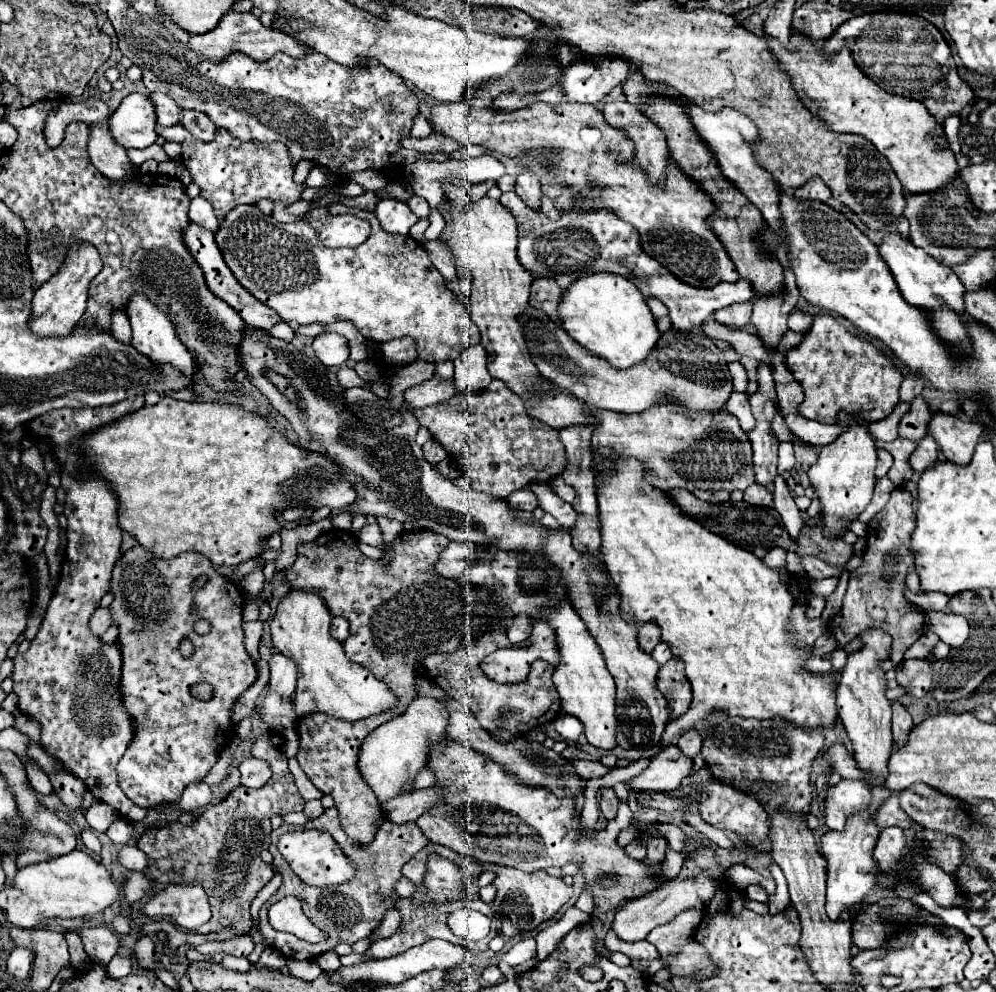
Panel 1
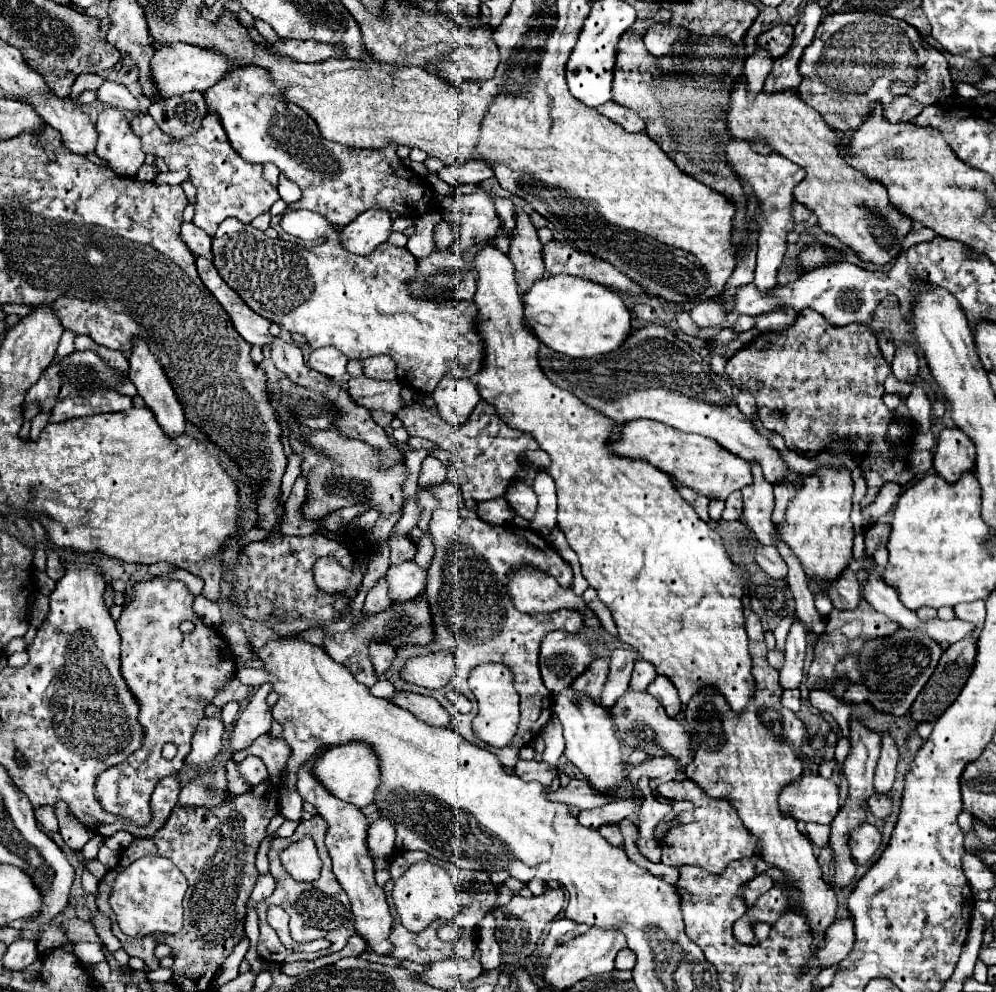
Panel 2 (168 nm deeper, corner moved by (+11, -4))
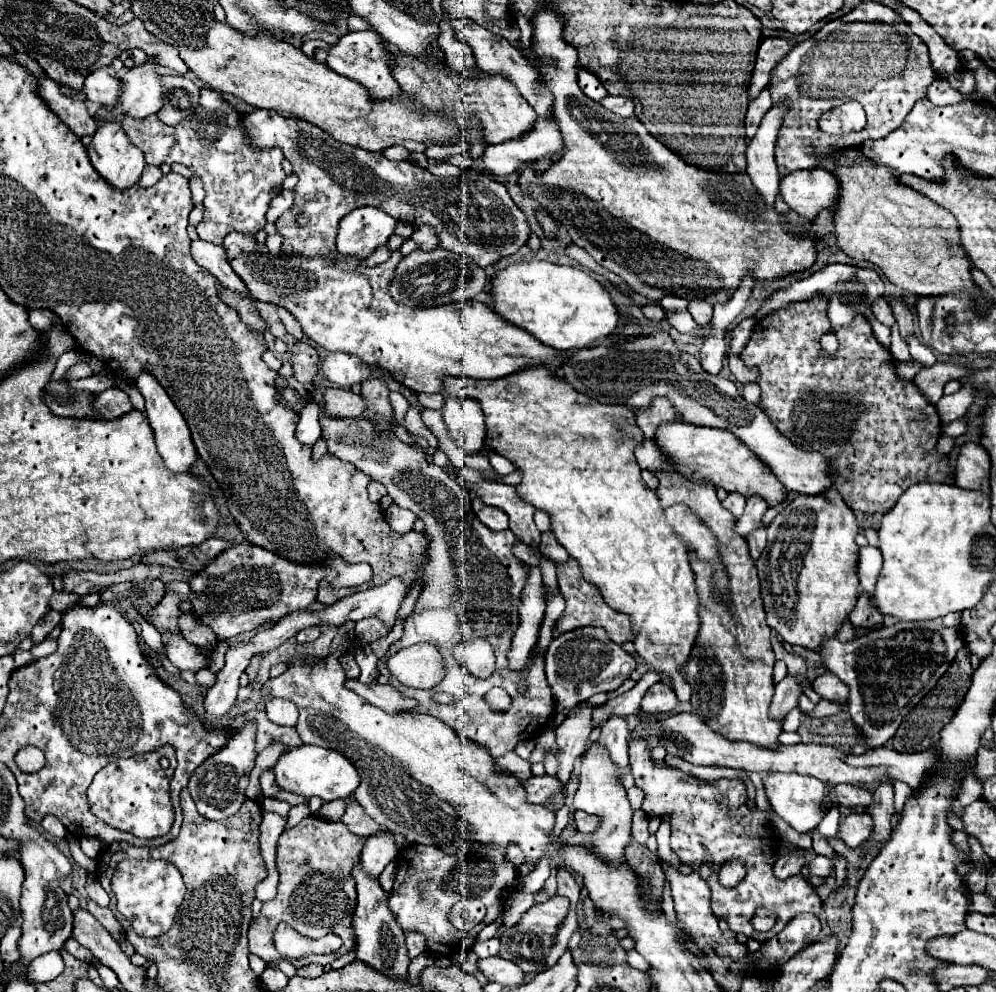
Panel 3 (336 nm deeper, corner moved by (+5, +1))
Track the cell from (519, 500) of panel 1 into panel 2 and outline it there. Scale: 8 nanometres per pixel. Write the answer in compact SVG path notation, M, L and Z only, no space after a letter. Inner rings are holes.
M494 498L478 504L478 516L490 524L510 526L514 518L514 510L510 510L510 504L506 498Z

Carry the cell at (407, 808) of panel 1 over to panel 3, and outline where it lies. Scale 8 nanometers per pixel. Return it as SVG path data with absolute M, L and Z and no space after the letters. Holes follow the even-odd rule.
M382 831L368 839L368 843L362 849L360 863L362 863L362 869L366 875L370 875L372 879L378 879L380 873L384 871L384 867L392 859L396 859L396 855L398 855L398 847L396 847L392 835L388 831Z

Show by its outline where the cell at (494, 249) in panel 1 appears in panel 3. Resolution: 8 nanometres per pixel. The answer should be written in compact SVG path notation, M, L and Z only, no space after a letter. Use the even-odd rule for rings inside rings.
M544 367L524 369L522 373L494 381L444 377L442 397L470 397L480 403L488 429L488 449L506 457L522 473L522 481L516 485L518 497L524 503L532 503L534 509L550 515L550 529L554 537L570 553L570 557L578 561L584 579L600 589L604 601L612 609L630 615L632 627L638 631L634 639L636 653L652 669L662 671L672 679L672 689L678 701L690 701L692 688L678 667L688 661L700 619L694 573L686 551L694 549L700 559L716 565L714 581L716 591L722 597L726 593L728 575L716 555L718 547L710 529L696 515L692 515L686 505L674 505L662 513L656 491L648 489L642 481L642 469L634 457L634 447L642 441L642 433L634 421L632 409L628 411L622 405L602 405L586 395L580 395L566 379L552 375Z

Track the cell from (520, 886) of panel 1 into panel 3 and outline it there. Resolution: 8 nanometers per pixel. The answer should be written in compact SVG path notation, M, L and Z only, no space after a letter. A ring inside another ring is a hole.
M552 897L542 905L534 905L530 907L530 911L524 913L524 917L520 919L518 925L514 927L502 927L502 937L500 937L500 957L508 959L508 961L544 961L550 953L550 947L554 945L558 927L564 923L566 915L568 915L568 905L570 901L566 897Z

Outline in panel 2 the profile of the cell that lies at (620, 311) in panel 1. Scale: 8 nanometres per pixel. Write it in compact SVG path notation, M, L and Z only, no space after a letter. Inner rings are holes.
M576 276L538 280L524 296L524 320L540 342L572 358L592 358L616 352L630 336L632 318L622 298L602 284Z

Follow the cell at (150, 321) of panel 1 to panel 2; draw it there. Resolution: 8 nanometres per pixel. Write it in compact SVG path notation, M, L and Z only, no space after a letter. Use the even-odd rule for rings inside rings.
M134 338L132 354L130 354L130 360L128 360L128 362L130 362L130 368L128 368L128 378L130 378L130 382L138 388L138 394L144 398L146 406L148 406L150 410L154 410L154 416L156 416L158 424L164 428L164 432L166 432L168 436L178 436L178 434L182 434L182 432L184 432L184 422L186 422L184 410L182 410L182 406L180 406L180 402L178 402L178 398L176 398L176 392L174 392L174 388L172 388L168 376L166 376L166 370L162 370L160 358L156 358L156 356L150 352L146 340Z

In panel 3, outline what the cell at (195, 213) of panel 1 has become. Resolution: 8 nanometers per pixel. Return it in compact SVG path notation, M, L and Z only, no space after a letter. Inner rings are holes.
M198 239L192 243L192 257L200 267L204 267L208 273L212 273L226 289L232 289L232 291L240 293L244 299L250 299L248 287L230 267L226 253L224 253L224 247Z

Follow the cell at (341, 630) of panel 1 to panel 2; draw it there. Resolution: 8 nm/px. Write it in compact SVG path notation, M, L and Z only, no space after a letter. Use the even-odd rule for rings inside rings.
M316 626L316 628L308 628L308 630L302 632L302 638L306 638L310 644L318 644L318 646L322 646L322 642L324 642L324 630L322 630L320 626Z

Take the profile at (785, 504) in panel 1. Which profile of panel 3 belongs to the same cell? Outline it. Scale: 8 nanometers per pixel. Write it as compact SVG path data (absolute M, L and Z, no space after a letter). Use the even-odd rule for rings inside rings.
M940 619L900 621L892 627L870 631L864 635L864 645L844 645L838 639L824 643L820 649L822 663L848 685L848 711L858 735L864 739L854 747L854 753L886 745L900 727L900 721L938 683L960 649L964 649L960 631L944 627ZM850 655L854 655L852 661L846 659Z

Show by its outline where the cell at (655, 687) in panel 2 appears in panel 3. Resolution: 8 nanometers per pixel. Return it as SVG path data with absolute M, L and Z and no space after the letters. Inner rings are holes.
M656 683L648 689L640 703L640 711L644 715L664 715L676 707L678 699L674 689L668 683Z

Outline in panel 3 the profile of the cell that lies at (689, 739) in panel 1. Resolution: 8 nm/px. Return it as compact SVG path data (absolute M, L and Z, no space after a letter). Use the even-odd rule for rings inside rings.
M633 786L627 790L627 795L633 811L641 809L642 803L644 801L644 792L638 787Z

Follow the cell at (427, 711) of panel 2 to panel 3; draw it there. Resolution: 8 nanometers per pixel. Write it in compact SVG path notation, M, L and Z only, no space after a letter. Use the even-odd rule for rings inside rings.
M346 679L344 687L352 689L356 695L364 697L370 705L380 707L382 711L388 711L388 713L398 713L402 709L414 709L418 705L418 701L402 697L392 685L378 685L378 683L364 685L358 679Z

